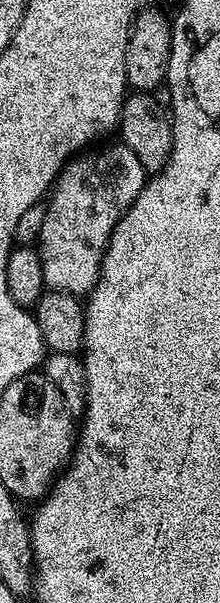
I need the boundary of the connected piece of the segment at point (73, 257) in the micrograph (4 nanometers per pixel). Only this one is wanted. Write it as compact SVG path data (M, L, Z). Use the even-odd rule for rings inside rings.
M114 141L106 147L96 147L82 150L62 166L47 195L46 216L43 217L39 236L39 254L46 288L78 297L88 296L96 285L101 272L101 261L105 256L105 246L109 243L113 226L121 220L121 214L143 190L147 178L146 169L139 157L135 157L135 153L131 153L125 143Z

